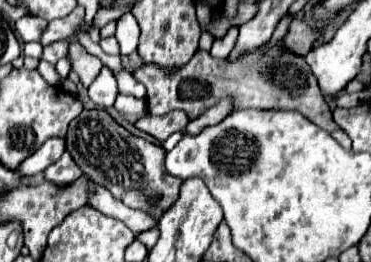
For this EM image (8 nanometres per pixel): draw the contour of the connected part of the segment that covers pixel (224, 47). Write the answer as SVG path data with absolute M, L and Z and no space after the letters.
M231 26L231 28L227 30L227 36L223 36L221 40L215 38L213 48L211 48L211 56L215 56L215 58L227 58L229 52L233 50L233 46L235 46L237 34L239 34L239 28L237 28L237 26Z

